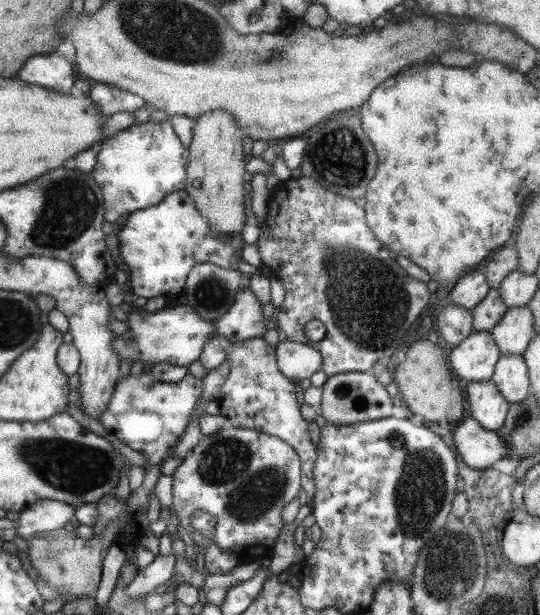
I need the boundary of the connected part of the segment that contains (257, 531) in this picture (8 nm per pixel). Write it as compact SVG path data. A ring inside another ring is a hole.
M231 425L222 426L218 431L200 436L199 442L182 458L172 476L172 503L171 509L178 515L180 526L188 532L188 536L204 548L209 541L221 550L232 553L239 564L248 564L262 559L262 555L269 555L268 551L274 548L274 541L278 538L278 531L282 527L280 511L292 499L296 499L300 481L302 463L299 455L284 440L272 434L258 430L235 428ZM196 510L208 512L215 521L215 531L212 538L204 538L200 531L189 525L190 514Z

